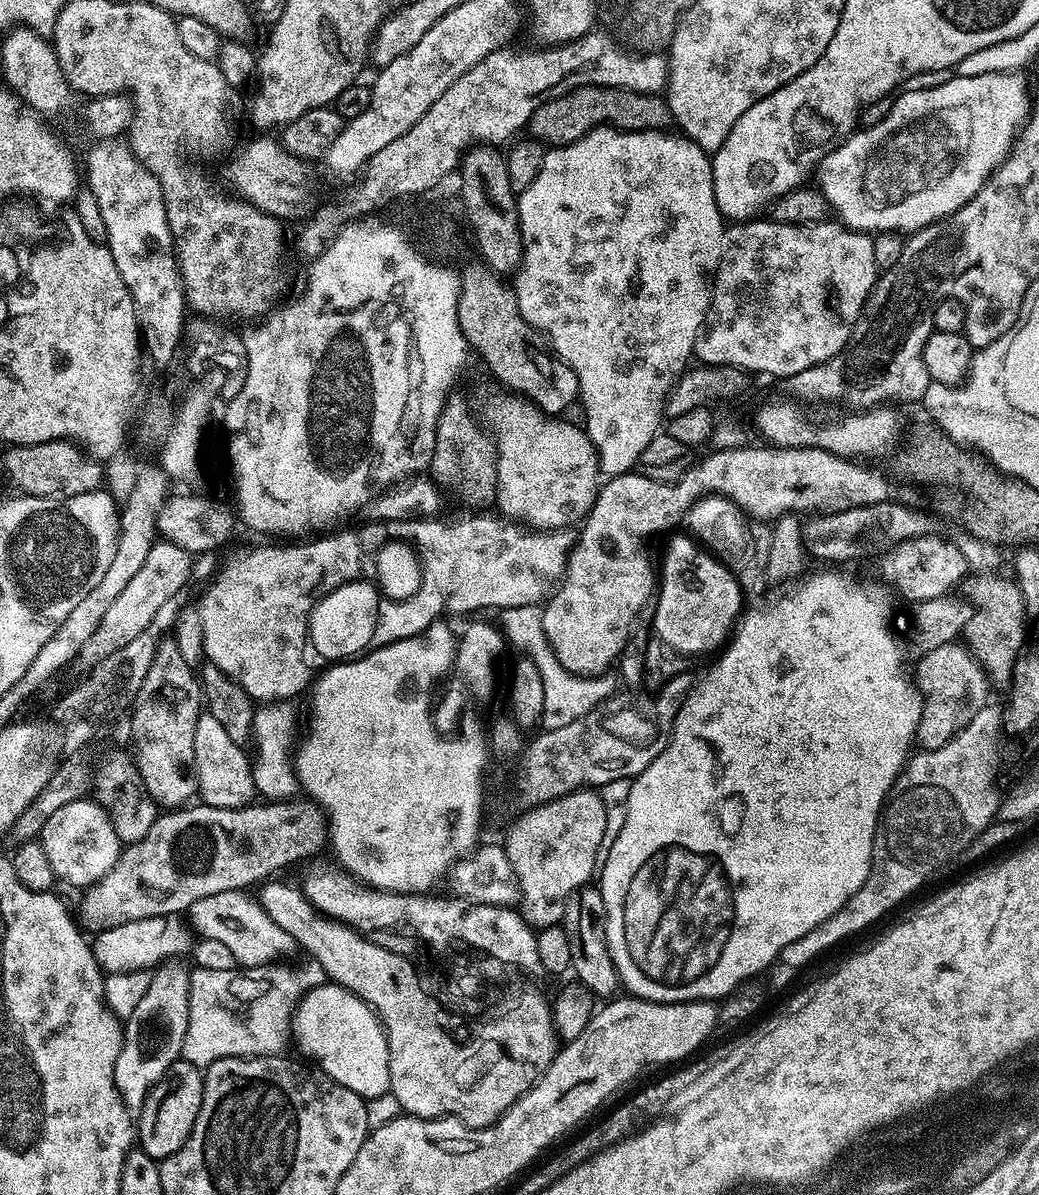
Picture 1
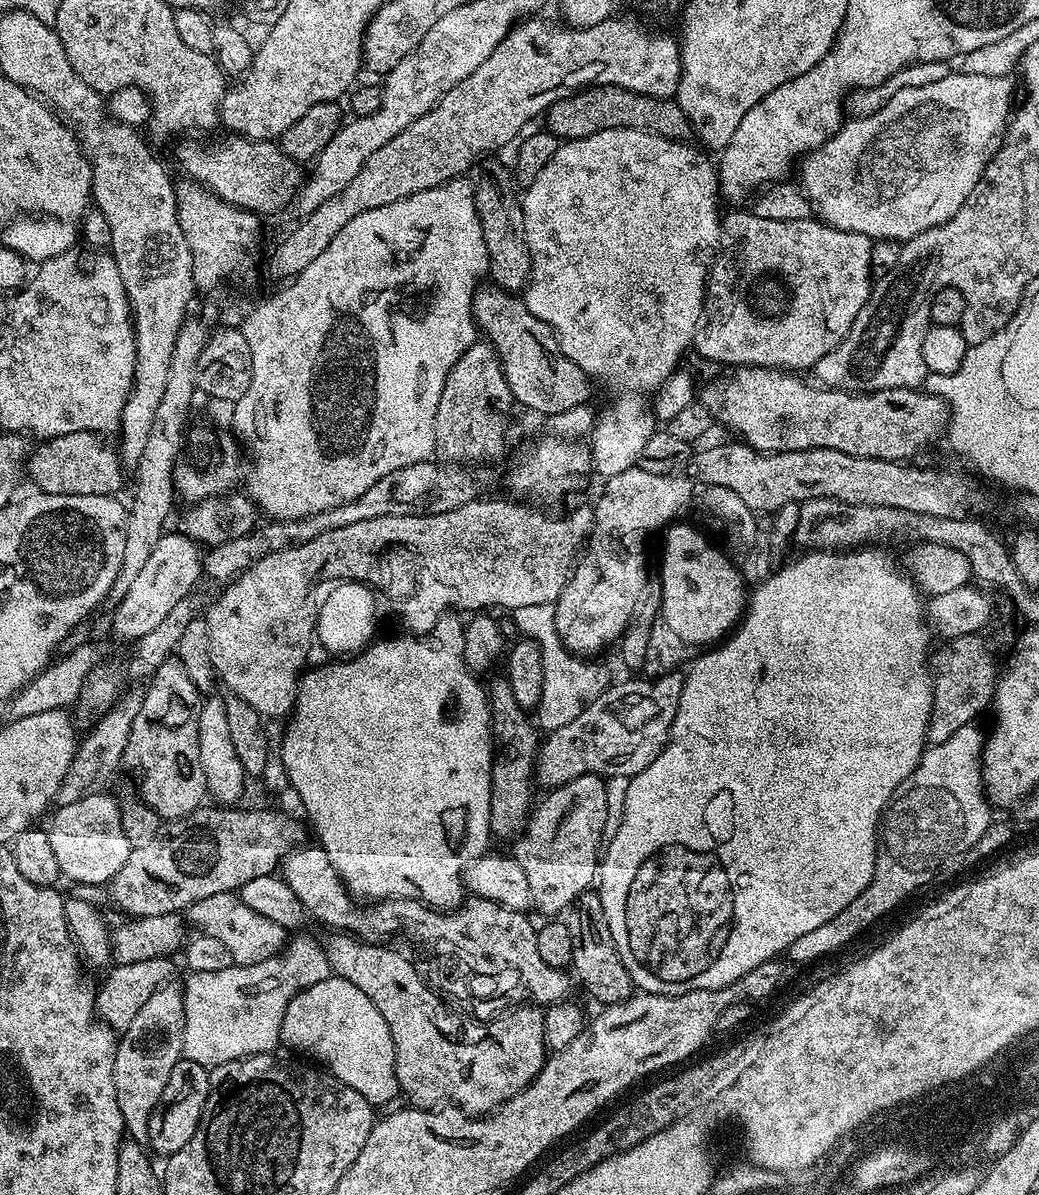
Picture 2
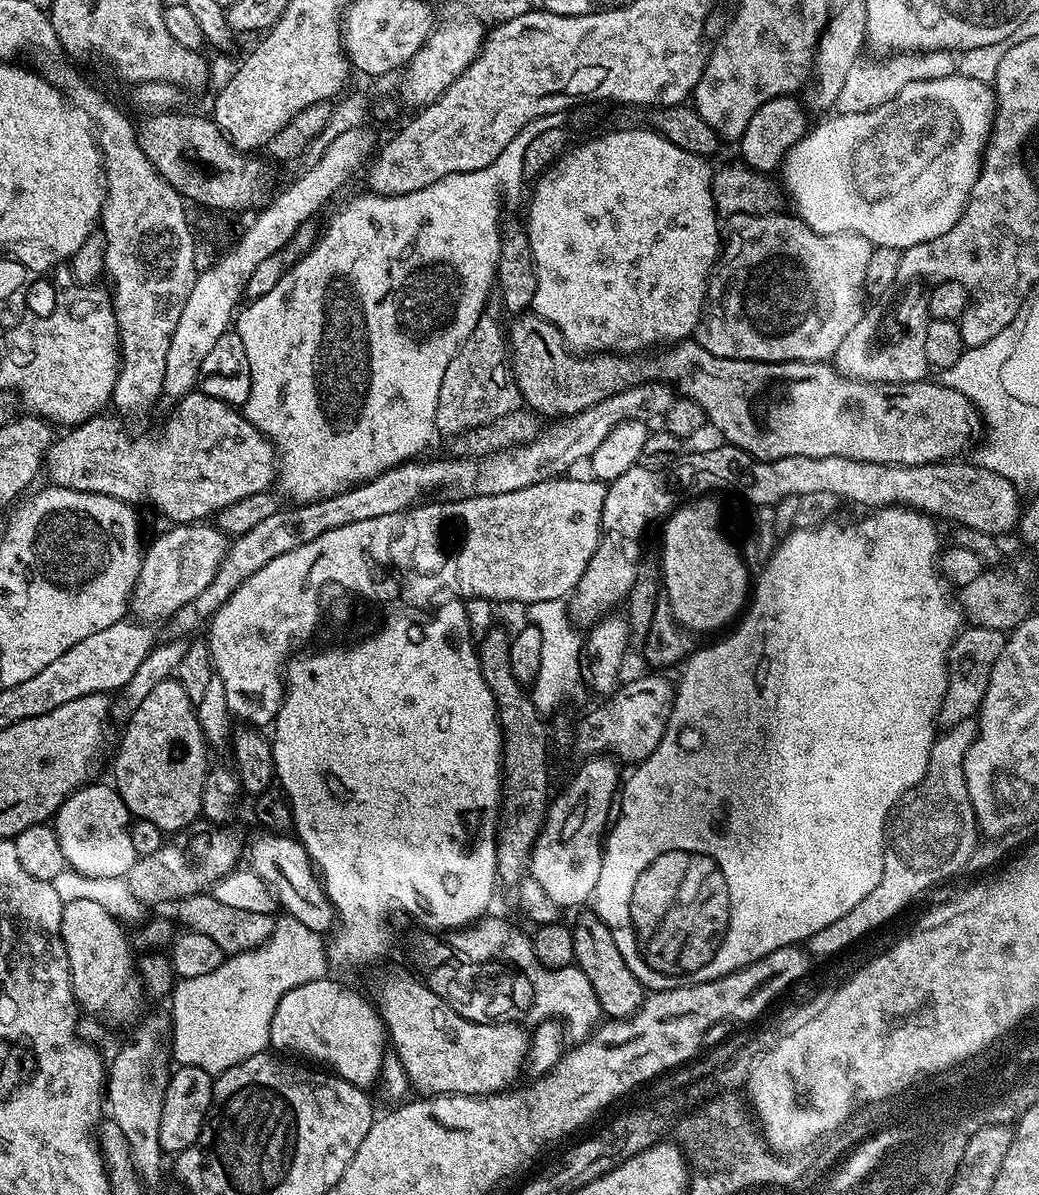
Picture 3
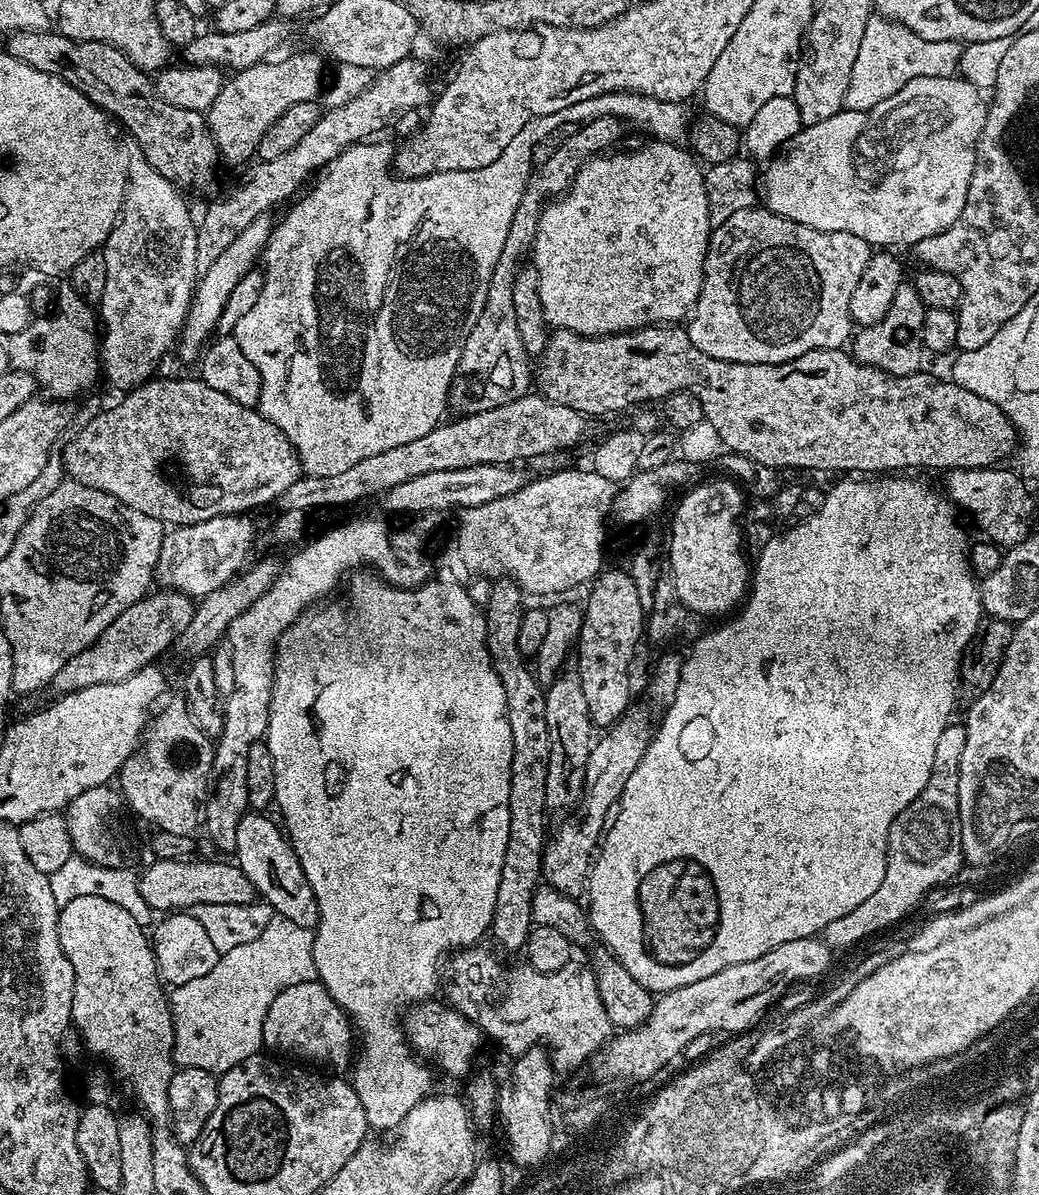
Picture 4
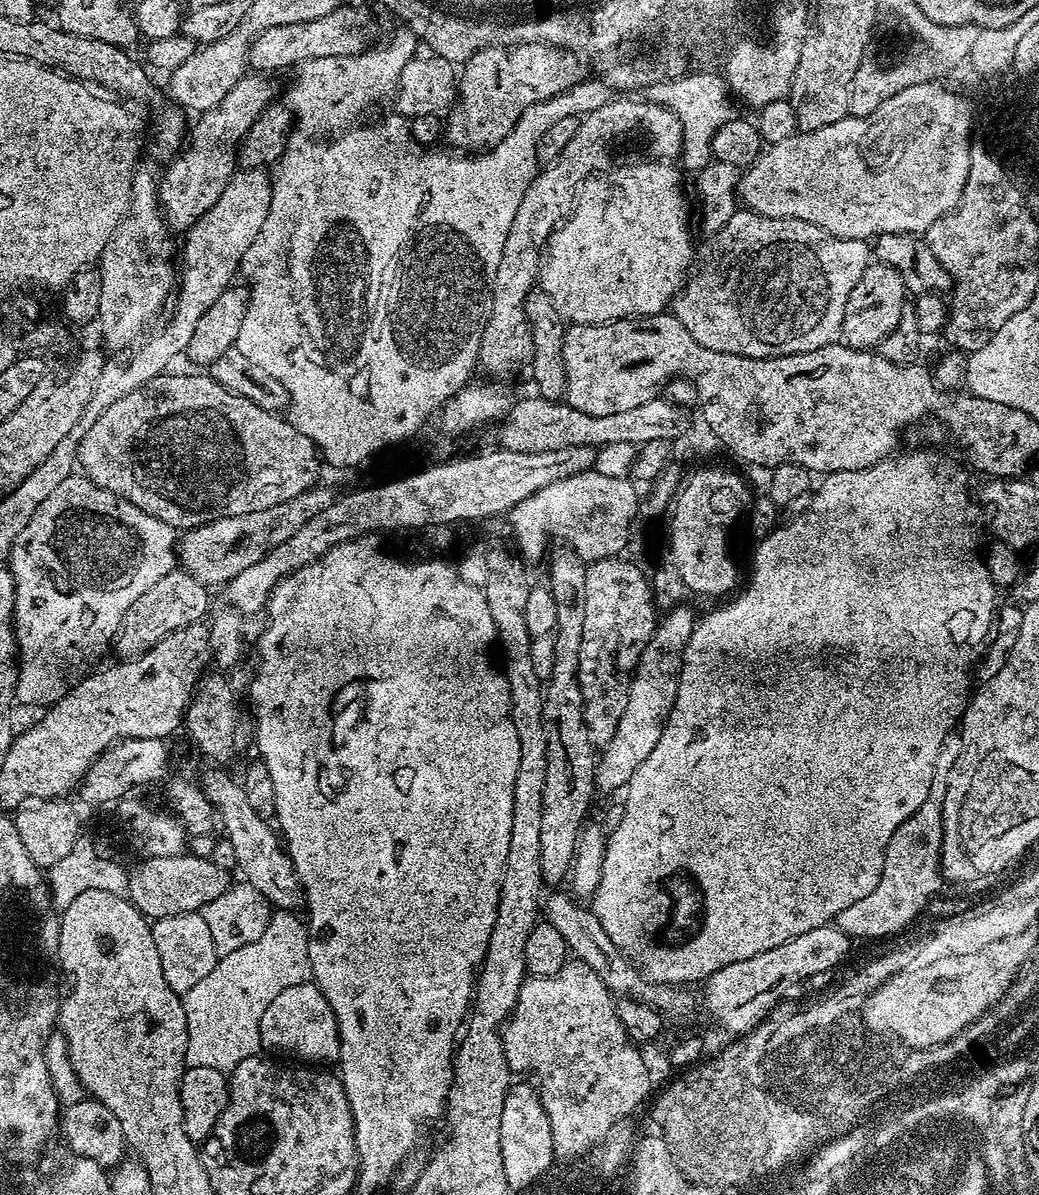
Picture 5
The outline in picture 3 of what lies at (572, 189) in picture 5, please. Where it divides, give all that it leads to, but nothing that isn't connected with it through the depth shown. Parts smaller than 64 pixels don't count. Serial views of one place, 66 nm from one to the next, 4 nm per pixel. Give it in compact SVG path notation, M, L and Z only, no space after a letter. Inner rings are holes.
M496 304L487 305L487 314L478 318L470 338L462 342L458 354L450 358L446 374L442 374L442 390L438 390L436 411L436 430L441 437L462 436L472 428L492 424L506 414L521 411L522 397L516 375L512 372L506 328L496 317L502 308Z

